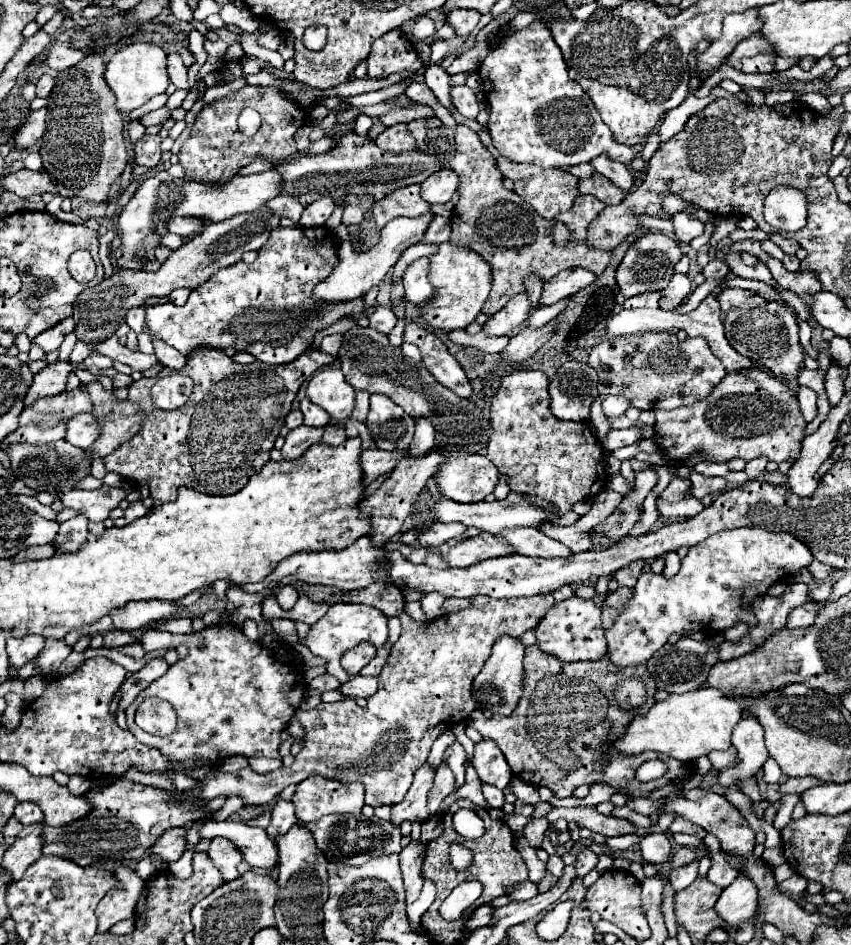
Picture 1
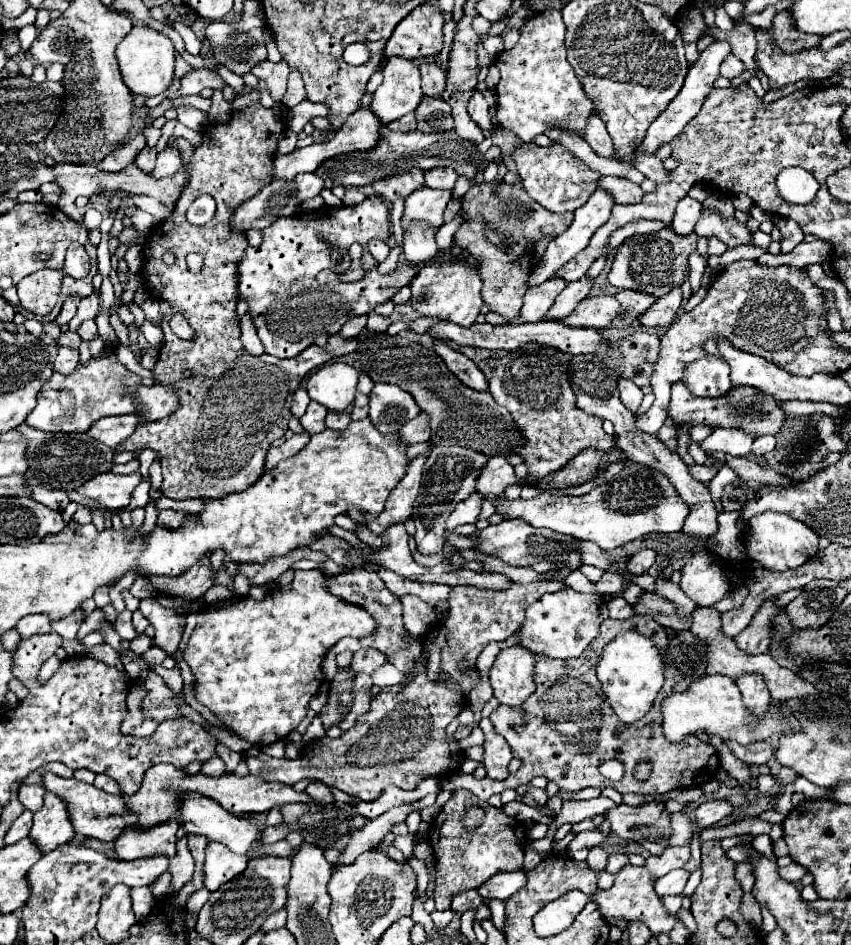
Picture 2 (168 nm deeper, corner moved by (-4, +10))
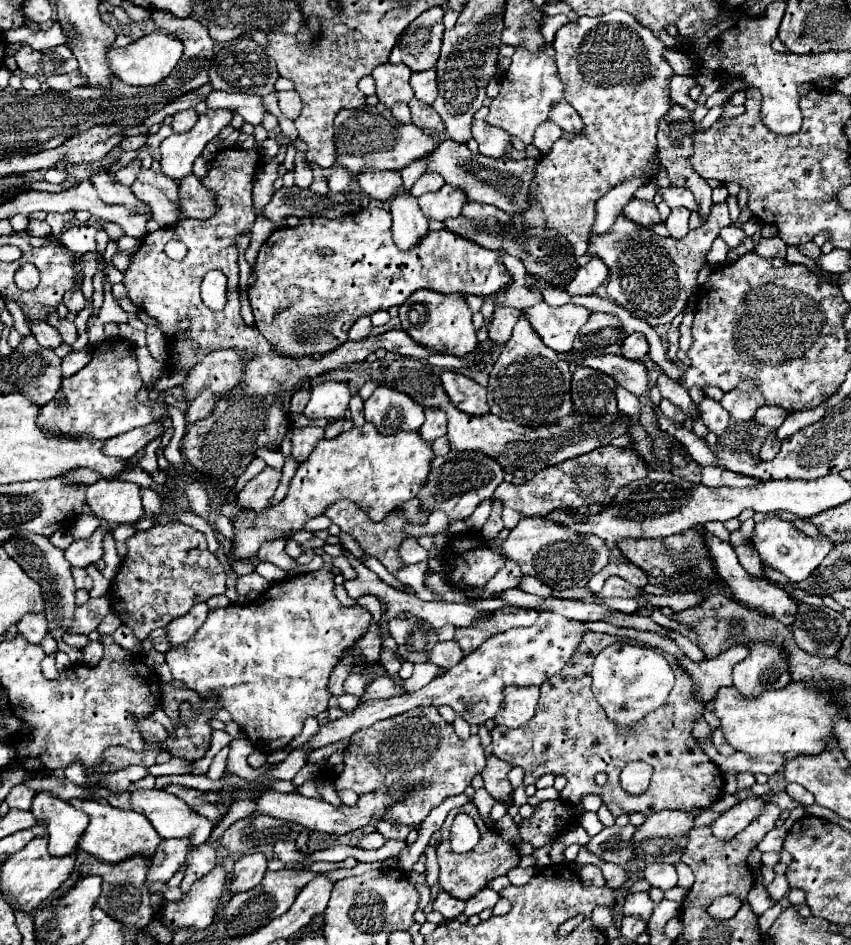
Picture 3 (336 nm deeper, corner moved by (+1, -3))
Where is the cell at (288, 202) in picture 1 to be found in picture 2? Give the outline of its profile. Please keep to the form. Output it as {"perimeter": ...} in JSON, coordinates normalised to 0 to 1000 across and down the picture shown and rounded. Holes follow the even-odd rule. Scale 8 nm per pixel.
{"perimeter":[[[368,183],[349,185],[347,187],[347,196],[349,196],[349,213],[351,215],[373,208],[377,204],[377,200],[380,200],[380,192]]]}

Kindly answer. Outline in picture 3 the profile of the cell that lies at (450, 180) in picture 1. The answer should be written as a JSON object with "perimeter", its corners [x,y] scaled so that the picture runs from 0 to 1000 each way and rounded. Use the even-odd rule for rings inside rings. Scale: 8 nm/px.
{"perimeter":[[[501,182],[501,184],[496,184],[496,186],[489,190],[489,195],[482,199],[482,203],[484,203],[486,207],[496,207],[496,205],[501,205],[501,203],[515,203],[519,197],[522,197],[522,188],[519,188],[517,184],[512,184],[512,182]]]}

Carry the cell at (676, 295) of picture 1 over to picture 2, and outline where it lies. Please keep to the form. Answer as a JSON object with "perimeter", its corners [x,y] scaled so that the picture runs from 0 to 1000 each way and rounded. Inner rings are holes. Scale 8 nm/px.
{"perimeter":[[[800,304],[788,306],[784,312],[774,314],[756,333],[753,333],[753,344],[756,346],[781,346],[791,342],[798,323],[800,323]]]}

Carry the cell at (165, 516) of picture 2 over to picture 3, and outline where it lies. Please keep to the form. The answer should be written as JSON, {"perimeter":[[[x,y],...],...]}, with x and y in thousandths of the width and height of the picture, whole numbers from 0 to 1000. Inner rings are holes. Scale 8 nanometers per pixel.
{"perimeter":[[[212,552],[186,554],[176,561],[160,563],[148,571],[150,586],[127,624],[132,646],[162,677],[172,677],[183,665],[193,665],[204,654],[216,652],[228,639],[263,629],[266,605],[256,590],[244,584],[237,563]]]}

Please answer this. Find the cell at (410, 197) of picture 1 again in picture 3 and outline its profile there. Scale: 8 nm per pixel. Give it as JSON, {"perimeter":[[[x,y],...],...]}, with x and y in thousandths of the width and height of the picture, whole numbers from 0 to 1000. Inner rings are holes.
{"perimeter":[[[428,178],[421,184],[421,195],[435,210],[447,214],[458,214],[461,207],[465,207],[465,203],[470,201],[472,188],[468,182],[461,182],[461,180]]]}

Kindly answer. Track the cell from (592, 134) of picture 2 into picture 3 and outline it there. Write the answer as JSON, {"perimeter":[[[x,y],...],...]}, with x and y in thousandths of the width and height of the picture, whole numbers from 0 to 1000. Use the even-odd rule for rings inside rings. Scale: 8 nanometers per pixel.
{"perimeter":[[[658,106],[658,108],[649,110],[646,127],[653,129],[665,140],[682,140],[682,135],[686,135],[679,119],[665,106]]]}

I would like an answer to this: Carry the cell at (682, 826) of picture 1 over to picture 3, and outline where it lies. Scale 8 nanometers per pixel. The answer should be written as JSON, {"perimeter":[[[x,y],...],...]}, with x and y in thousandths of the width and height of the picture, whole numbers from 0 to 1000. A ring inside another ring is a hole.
{"perimeter":[[[895,844],[872,847],[837,872],[837,883],[848,891],[860,889],[867,880],[872,880],[886,866],[891,866],[898,859],[898,853],[900,849]]]}

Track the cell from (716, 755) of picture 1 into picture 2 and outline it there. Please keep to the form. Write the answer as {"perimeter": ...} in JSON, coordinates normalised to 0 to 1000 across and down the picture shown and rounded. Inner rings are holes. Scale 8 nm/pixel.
{"perimeter":[[[854,784],[852,786],[857,790],[857,795],[875,805],[875,807],[882,807],[882,810],[894,810],[894,807],[901,807],[904,801],[908,799],[908,790],[899,784],[892,784],[892,786],[882,786],[882,788],[868,788],[868,786],[861,786],[861,784]]]}

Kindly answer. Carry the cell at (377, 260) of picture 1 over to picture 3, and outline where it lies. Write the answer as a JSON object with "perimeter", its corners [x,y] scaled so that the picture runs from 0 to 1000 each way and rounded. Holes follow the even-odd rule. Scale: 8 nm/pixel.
{"perimeter":[[[522,195],[515,203],[498,205],[491,212],[498,229],[510,233],[524,233],[541,226],[543,218],[550,214],[550,207],[545,207],[545,201]]]}

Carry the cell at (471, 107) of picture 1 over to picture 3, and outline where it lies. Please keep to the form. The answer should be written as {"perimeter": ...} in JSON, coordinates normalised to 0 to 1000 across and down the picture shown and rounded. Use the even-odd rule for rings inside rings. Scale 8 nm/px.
{"perimeter":[[[559,127],[555,133],[555,144],[564,152],[564,163],[576,167],[590,167],[599,159],[599,144],[588,135],[578,135],[566,127]]]}

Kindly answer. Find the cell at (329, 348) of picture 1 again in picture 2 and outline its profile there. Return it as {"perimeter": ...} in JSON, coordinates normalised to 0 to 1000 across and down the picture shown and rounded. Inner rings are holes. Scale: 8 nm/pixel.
{"perimeter":[[[424,333],[424,335],[410,338],[410,340],[401,346],[398,354],[401,354],[403,359],[415,359],[415,357],[422,354],[422,350],[429,346],[429,342],[431,342],[431,333]]]}

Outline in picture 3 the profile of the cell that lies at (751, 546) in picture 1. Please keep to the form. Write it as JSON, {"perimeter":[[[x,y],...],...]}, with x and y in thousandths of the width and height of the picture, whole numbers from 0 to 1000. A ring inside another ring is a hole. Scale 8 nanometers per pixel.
{"perimeter":[[[900,548],[900,550],[891,552],[886,559],[884,576],[891,582],[898,597],[917,603],[931,616],[947,614],[966,597],[966,593],[973,588],[973,584],[980,580],[980,574],[975,574],[971,567],[966,567],[966,565],[959,569],[947,567],[931,552],[924,552],[919,548]]]}

